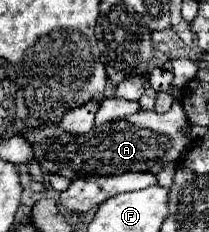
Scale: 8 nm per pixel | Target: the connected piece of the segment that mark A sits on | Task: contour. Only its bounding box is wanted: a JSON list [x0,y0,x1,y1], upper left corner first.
[20,100,190,180]

